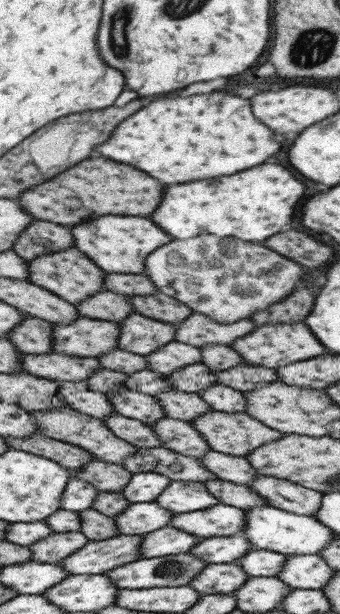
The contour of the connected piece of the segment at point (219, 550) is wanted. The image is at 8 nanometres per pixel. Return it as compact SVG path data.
M236 534L228 537L201 538L201 541L186 552L207 564L230 564L236 559L241 559L251 548L250 542L244 536Z

